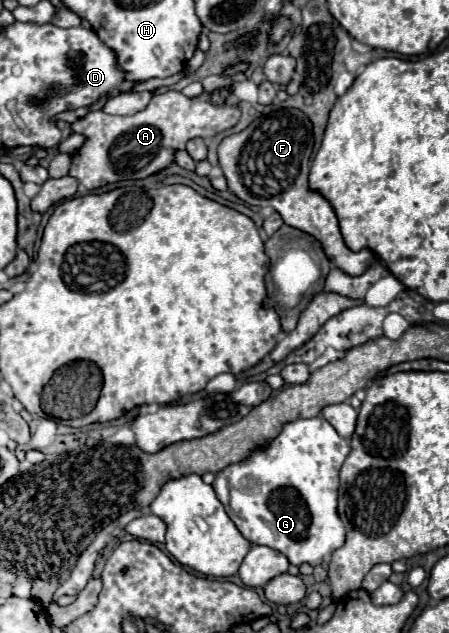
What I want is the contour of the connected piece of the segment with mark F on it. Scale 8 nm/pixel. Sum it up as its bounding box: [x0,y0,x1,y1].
[218,110,374,276]

